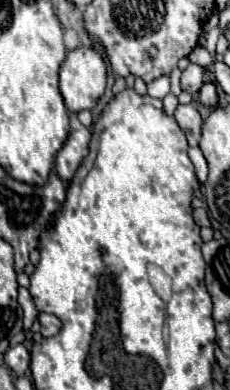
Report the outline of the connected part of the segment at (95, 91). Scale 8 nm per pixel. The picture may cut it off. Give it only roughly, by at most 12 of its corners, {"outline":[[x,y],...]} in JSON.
{"outline":[[76,47],[60,67],[68,111],[92,109],[106,89],[106,61]]}

